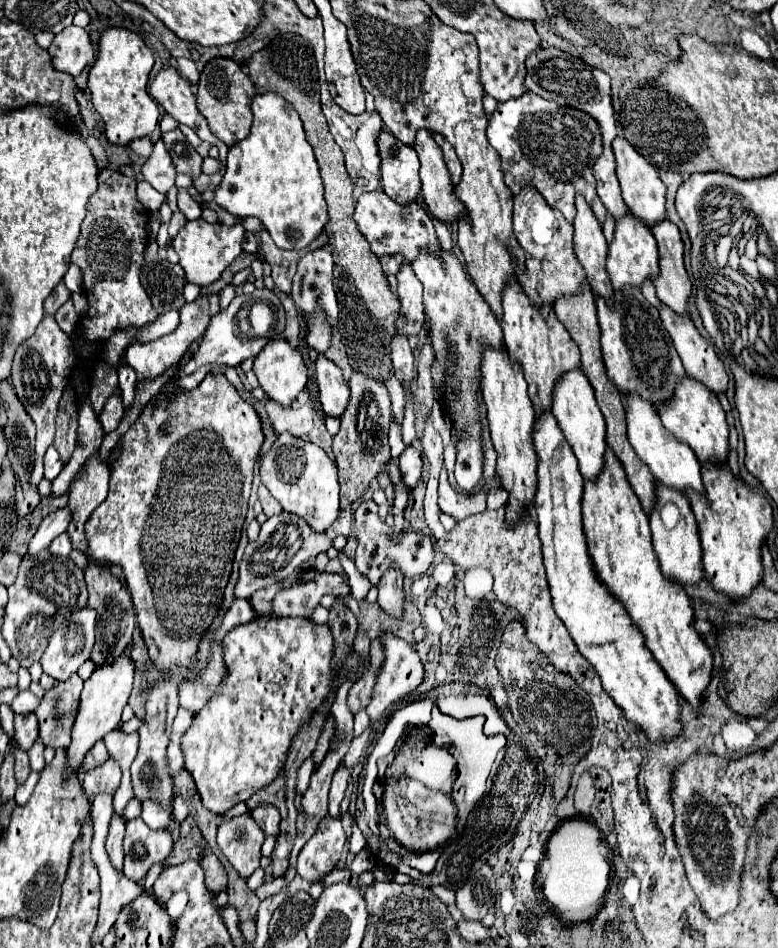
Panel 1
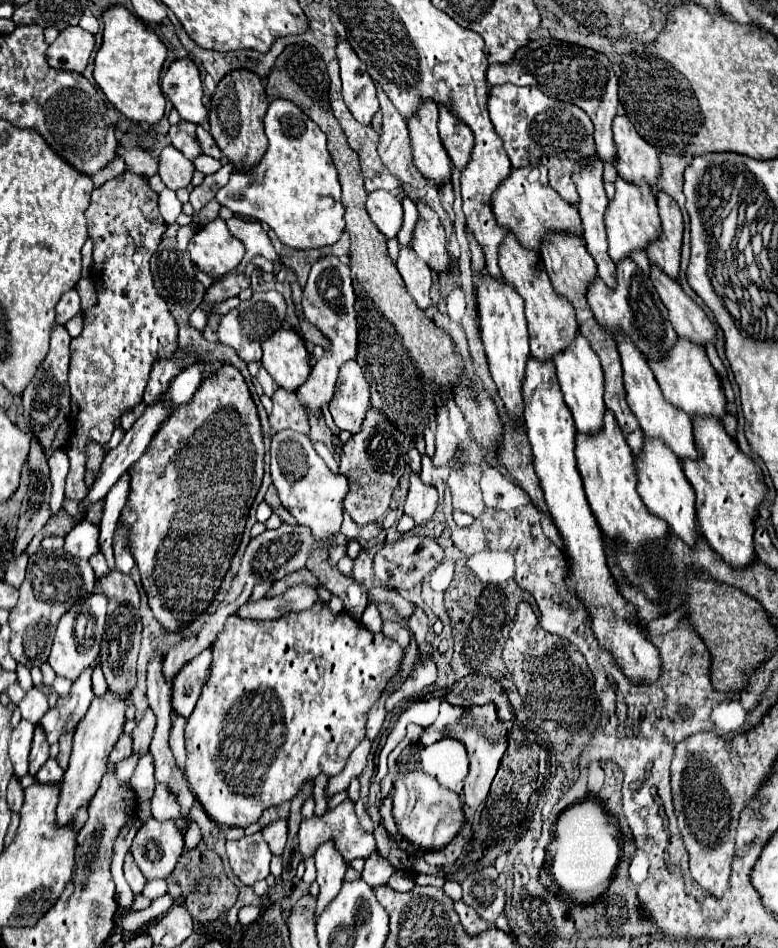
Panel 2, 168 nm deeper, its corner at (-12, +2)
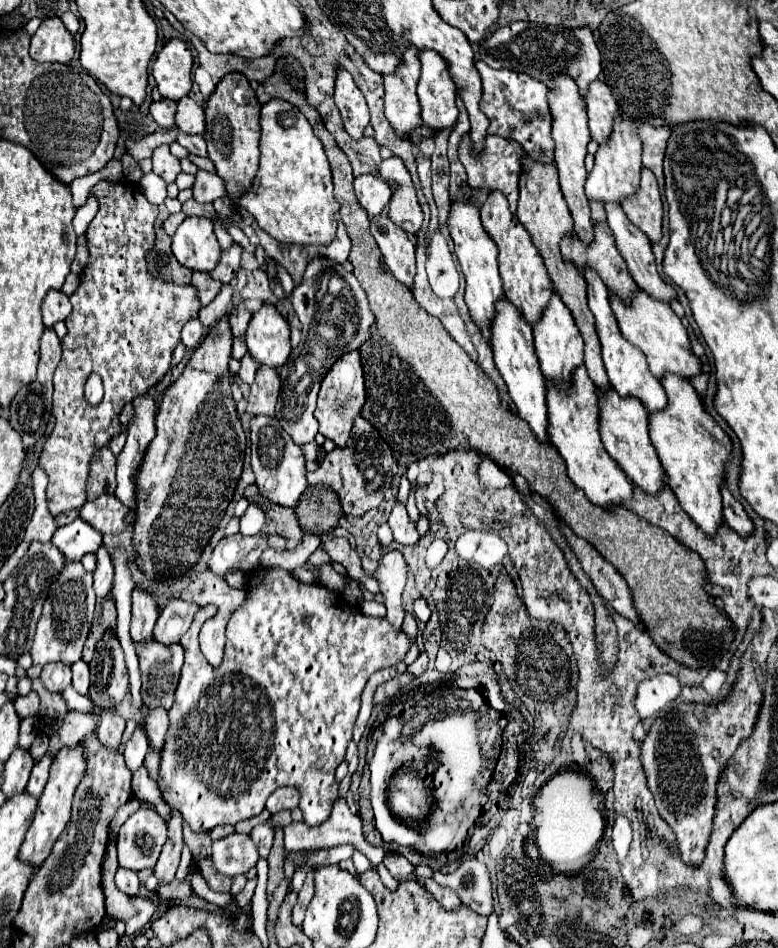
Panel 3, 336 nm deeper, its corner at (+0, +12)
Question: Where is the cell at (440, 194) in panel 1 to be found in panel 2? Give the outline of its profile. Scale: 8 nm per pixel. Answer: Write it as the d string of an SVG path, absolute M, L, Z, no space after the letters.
M423 103L425 107L419 109L415 119L409 119L409 135L411 135L411 149L415 167L421 175L433 181L439 189L451 179L453 163L443 147L443 141L437 131L439 109L435 103Z

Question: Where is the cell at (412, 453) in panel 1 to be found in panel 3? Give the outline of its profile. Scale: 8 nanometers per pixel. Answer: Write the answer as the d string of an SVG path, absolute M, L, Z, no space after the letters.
M395 505L389 517L389 527L393 531L393 541L401 543L401 545L415 545L419 541L419 533L417 527L411 523L407 509L403 505Z

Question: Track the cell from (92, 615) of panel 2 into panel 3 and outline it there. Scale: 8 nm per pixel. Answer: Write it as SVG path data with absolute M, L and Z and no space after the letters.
M65 561L63 571L51 583L41 619L37 623L37 631L35 631L33 645L31 645L33 665L47 665L55 661L73 665L75 661L79 661L83 645L91 629L93 615L95 615L93 575L83 569L81 561Z

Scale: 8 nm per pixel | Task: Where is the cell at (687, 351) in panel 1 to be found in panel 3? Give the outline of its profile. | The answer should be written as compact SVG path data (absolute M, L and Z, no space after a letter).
M605 203L605 211L607 211L607 225L609 225L609 229L611 229L611 233L613 233L613 239L615 239L615 247L619 249L621 257L625 259L625 263L627 263L627 267L629 267L629 273L631 273L631 277L635 279L635 283L637 283L645 293L649 293L649 295L655 297L655 299L661 299L661 301L667 301L667 303L669 303L671 299L675 299L673 287L669 287L669 285L659 277L659 273L657 273L657 265L655 265L655 257L653 257L653 253L651 253L651 241L649 241L649 237L643 235L641 229L629 221L629 217L623 213L623 209L621 209L619 203Z

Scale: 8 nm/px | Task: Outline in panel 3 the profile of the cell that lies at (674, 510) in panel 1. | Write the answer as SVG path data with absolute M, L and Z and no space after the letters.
M613 387L607 391L595 389L599 399L599 433L607 453L623 467L625 475L631 483L639 485L647 493L657 493L665 483L665 473L659 463L659 457L649 441L649 427L647 427L647 411L641 401L635 397L621 397Z

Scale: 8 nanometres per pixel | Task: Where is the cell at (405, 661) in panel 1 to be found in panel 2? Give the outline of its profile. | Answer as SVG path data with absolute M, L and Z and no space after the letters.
M417 653L417 659L415 659L415 665L413 665L413 671L409 673L407 681L403 685L399 685L399 689L395 689L389 697L387 697L387 711L391 711L393 707L397 707L401 701L421 693L425 687L429 687L431 683L435 683L437 679L437 665L431 657L423 655L423 653Z

